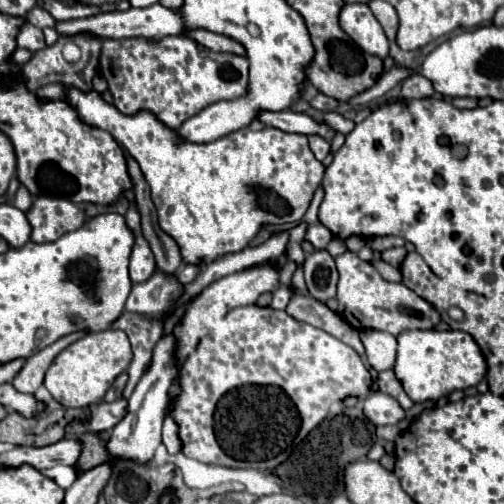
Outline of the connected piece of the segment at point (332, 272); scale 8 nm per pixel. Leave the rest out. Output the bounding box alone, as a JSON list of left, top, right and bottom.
[303,251,337,303]

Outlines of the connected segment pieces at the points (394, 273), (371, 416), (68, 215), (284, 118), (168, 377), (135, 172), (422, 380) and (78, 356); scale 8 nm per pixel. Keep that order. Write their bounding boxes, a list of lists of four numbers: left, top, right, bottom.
[[373,260,403,282],[363,391,405,425],[27,197,85,243],[257,109,335,141],[107,335,177,463],[127,155,181,273],[395,331,485,403],[45,329,131,407]]

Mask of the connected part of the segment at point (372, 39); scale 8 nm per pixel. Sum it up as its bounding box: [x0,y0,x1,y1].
[341,3,389,59]

